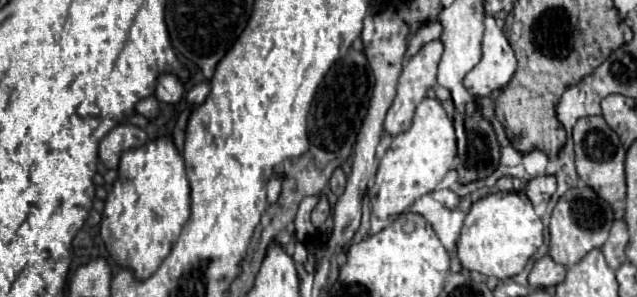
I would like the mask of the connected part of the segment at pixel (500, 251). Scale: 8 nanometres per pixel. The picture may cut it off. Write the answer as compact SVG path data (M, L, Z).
M491 193L475 201L465 217L457 243L461 265L469 271L509 279L521 273L543 245L543 223L523 193Z

